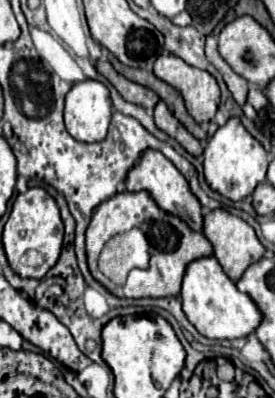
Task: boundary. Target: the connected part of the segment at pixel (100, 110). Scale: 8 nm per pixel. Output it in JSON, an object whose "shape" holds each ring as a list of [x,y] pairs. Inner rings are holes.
{"shape":[[[84,80],[66,94],[66,130],[80,142],[100,142],[108,134],[112,100],[108,88],[98,80]]]}

